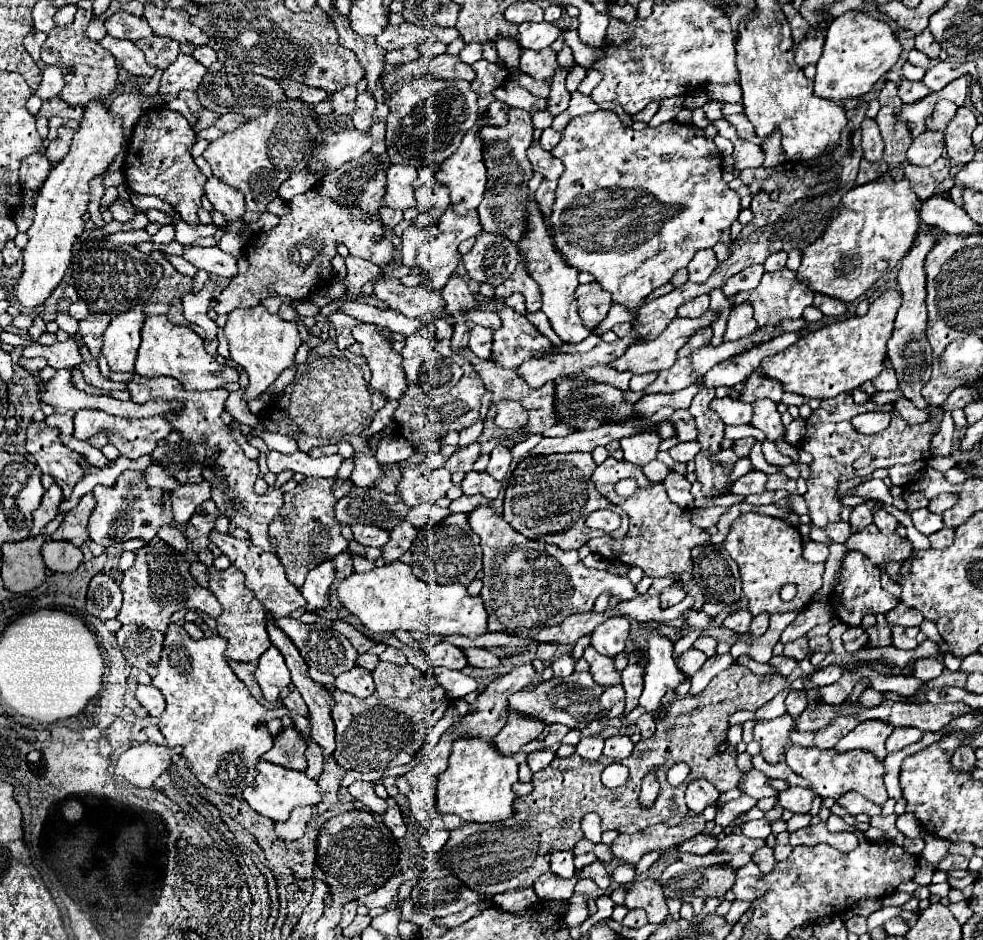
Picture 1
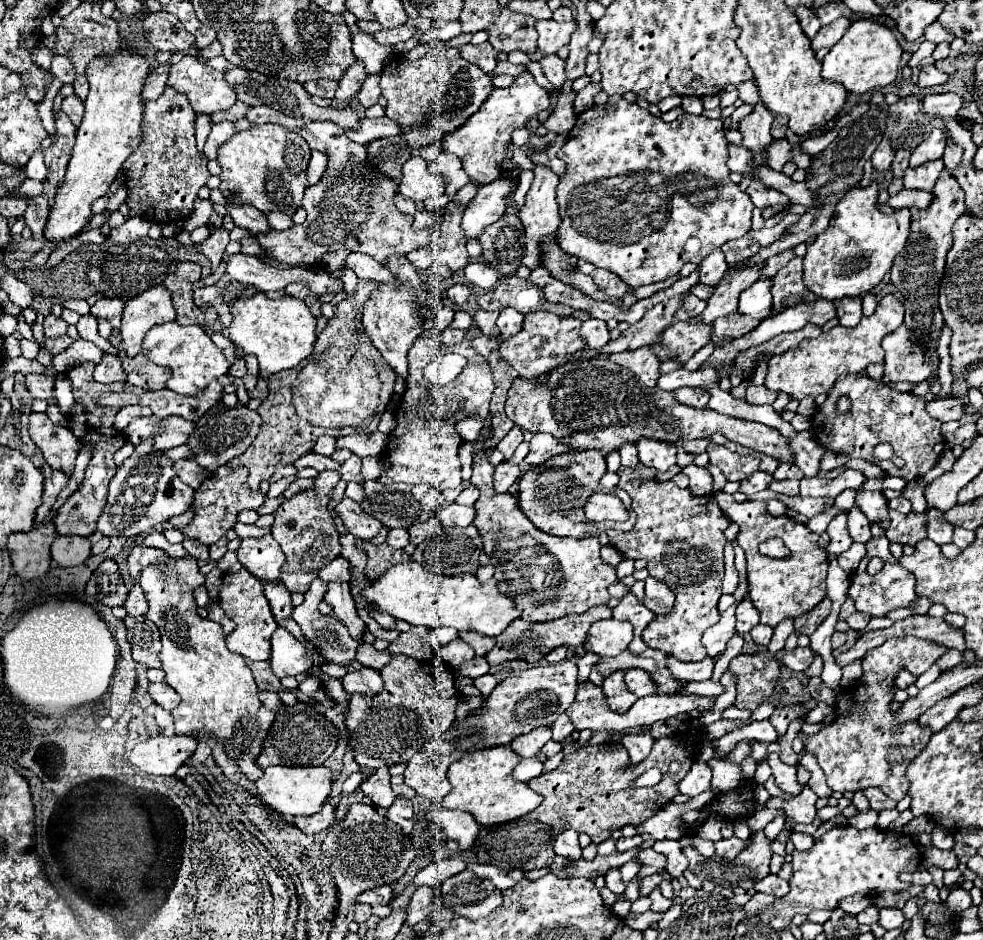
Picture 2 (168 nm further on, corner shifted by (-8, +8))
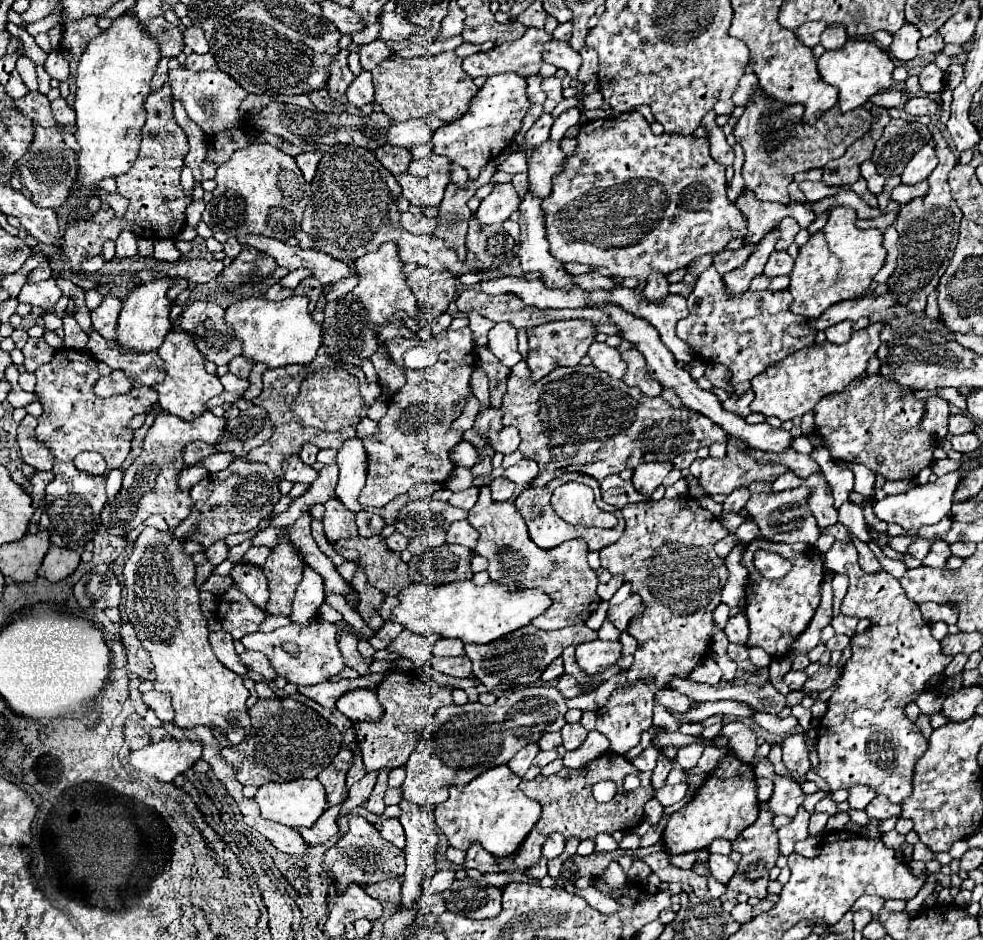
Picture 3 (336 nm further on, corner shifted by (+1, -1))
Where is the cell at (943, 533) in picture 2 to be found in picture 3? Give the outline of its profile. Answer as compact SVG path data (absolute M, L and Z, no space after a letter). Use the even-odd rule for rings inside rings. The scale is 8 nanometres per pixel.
M934 541L934 545L932 545L930 553L924 557L924 561L922 561L922 563L924 563L924 565L928 565L928 567L944 569L944 567L946 567L948 557L952 557L952 553L950 553L950 545L948 545L948 543L944 543L944 541Z

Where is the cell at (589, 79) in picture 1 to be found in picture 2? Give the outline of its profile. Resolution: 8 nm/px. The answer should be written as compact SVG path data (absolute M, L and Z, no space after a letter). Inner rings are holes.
M591 82L587 84L575 98L575 112L581 114L583 110L587 110L593 104L593 98L601 92L601 84L599 82Z

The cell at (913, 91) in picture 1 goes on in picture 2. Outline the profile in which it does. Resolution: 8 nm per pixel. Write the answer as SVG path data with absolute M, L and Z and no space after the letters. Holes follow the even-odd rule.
M933 64L929 66L923 66L921 68L921 74L919 74L919 82L917 86L919 88L927 88L927 86L937 86L937 84L943 84L949 76L945 72L939 72Z

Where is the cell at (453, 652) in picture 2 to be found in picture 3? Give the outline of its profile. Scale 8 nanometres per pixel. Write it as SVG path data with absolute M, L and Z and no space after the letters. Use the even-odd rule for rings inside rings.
M462 655L462 657L432 657L428 665L440 673L452 675L452 677L470 677L472 675L472 661Z

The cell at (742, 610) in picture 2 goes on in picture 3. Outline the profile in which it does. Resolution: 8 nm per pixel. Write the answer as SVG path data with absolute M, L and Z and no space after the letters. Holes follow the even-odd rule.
M738 613L738 615L730 617L730 621L728 621L724 633L728 635L730 643L742 643L742 645L744 645L744 643L748 641L748 633L750 633L746 615L744 615L744 613Z

